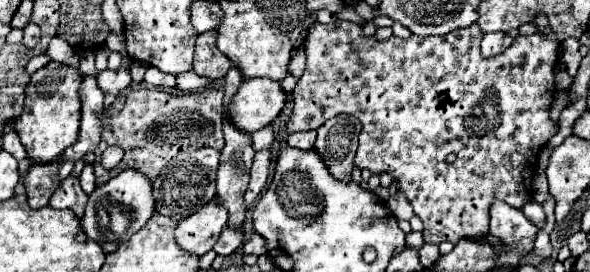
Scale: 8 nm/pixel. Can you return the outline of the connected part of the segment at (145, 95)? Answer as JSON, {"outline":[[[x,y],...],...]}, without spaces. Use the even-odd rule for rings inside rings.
{"outline":[[[214,86],[202,92],[194,94],[168,94],[164,90],[148,90],[148,88],[134,88],[126,94],[120,94],[110,108],[104,110],[102,118],[102,140],[100,146],[96,148],[96,160],[94,160],[94,170],[96,170],[96,182],[104,184],[106,180],[114,178],[118,172],[126,168],[138,168],[142,174],[146,174],[150,180],[160,174],[160,170],[168,164],[170,158],[174,158],[180,152],[212,146],[216,150],[222,150],[222,98],[224,98],[224,88]],[[108,146],[120,146],[124,150],[122,162],[106,170],[100,164],[100,156]]]}

